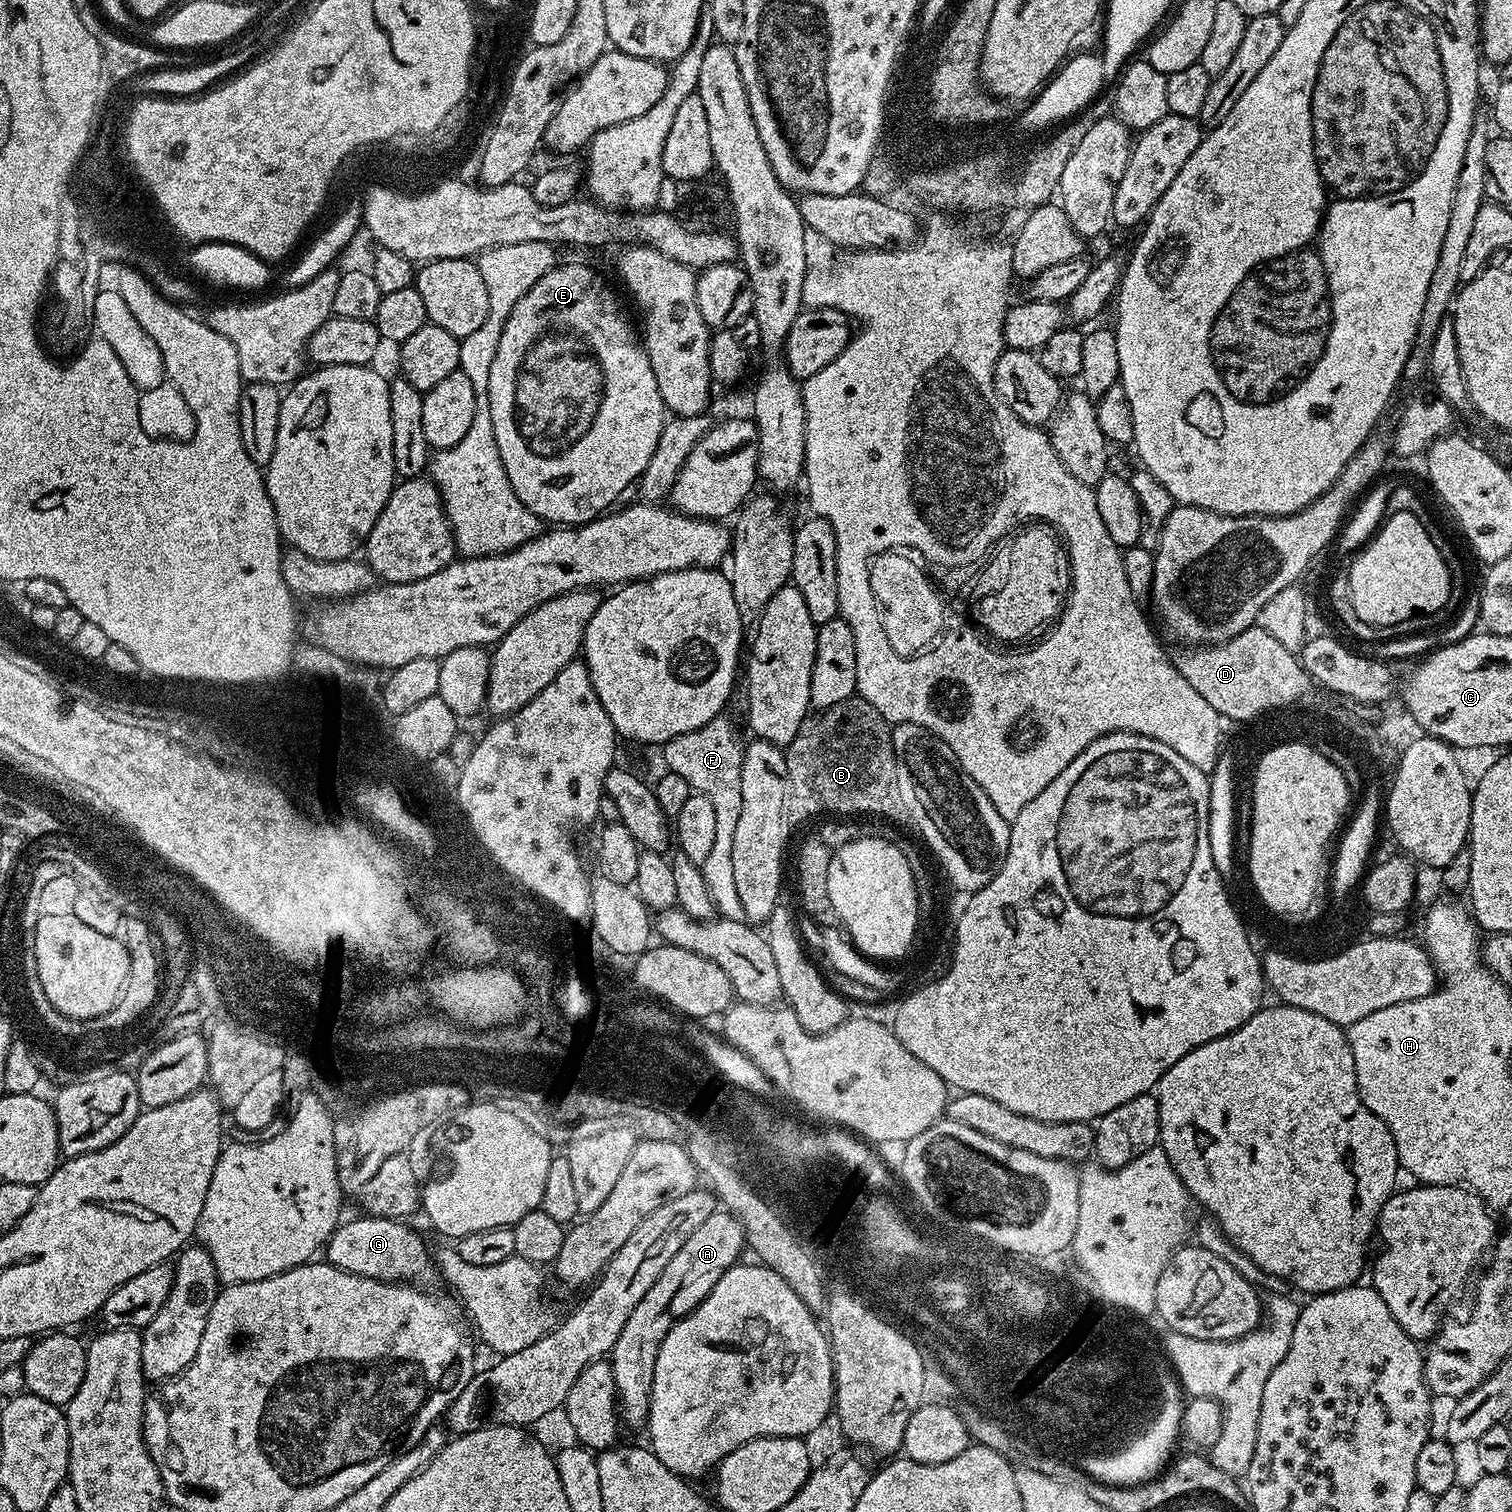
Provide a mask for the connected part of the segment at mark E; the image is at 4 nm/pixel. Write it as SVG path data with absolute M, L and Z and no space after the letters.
M557 263L556 267L551 268L545 276L538 278L538 282L534 282L534 286L530 286L530 290L520 301L512 308L510 318L506 322L506 326L502 330L502 338L498 338L498 350L494 354L494 363L490 365L490 382L488 383L488 395L486 397L486 415L494 426L494 442L498 442L498 454L502 458L502 466L506 470L506 478L510 482L510 486L514 490L514 494L518 494L518 502L522 502L522 506L526 506L526 510L533 512L540 521L548 526L575 526L577 524L588 524L595 520L597 516L603 516L613 507L612 504L628 487L635 485L639 481L640 476L646 470L646 466L650 462L650 458L654 454L654 450L658 446L658 438L662 434L666 423L666 409L662 402L662 394L658 394L658 382L654 382L654 370L650 366L650 358L648 351L644 348L641 337L634 329L628 325L626 317L620 313L620 304L616 301L616 296L610 289L604 285L604 280L592 268L587 268L584 264L564 264Z

